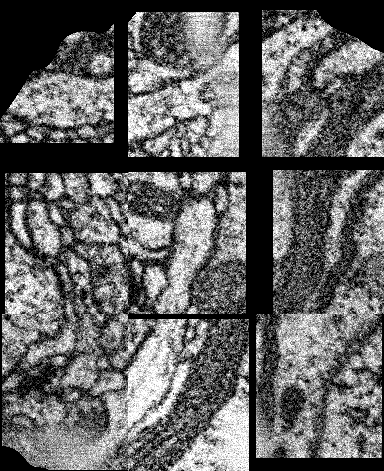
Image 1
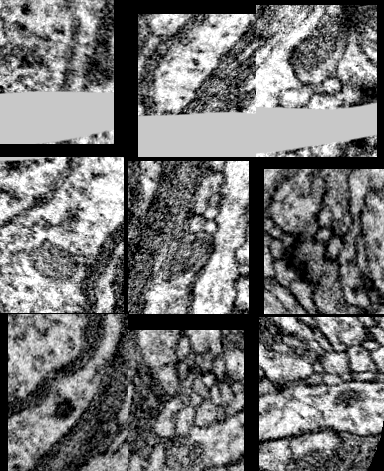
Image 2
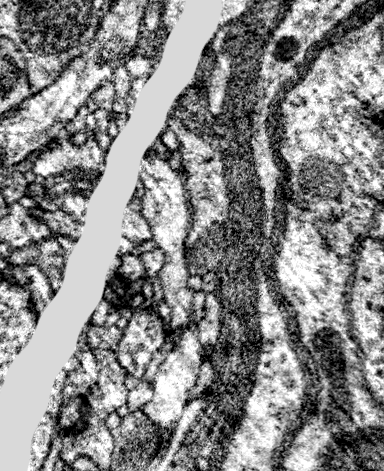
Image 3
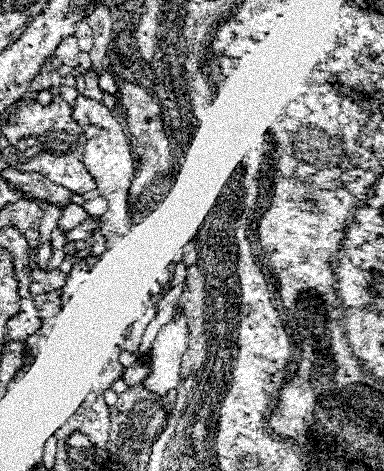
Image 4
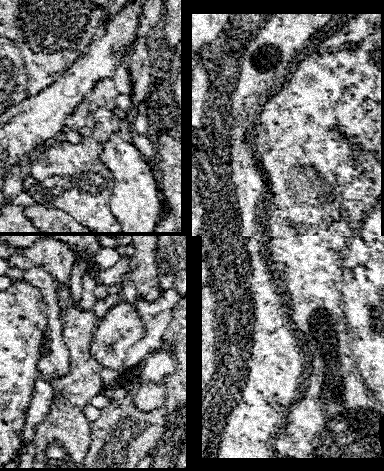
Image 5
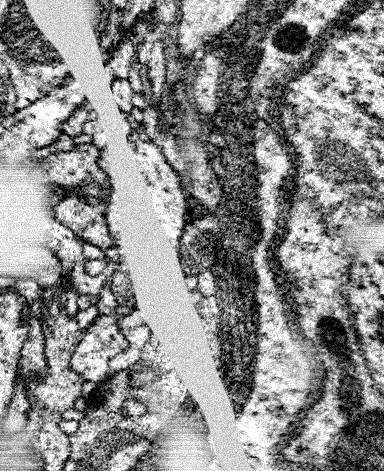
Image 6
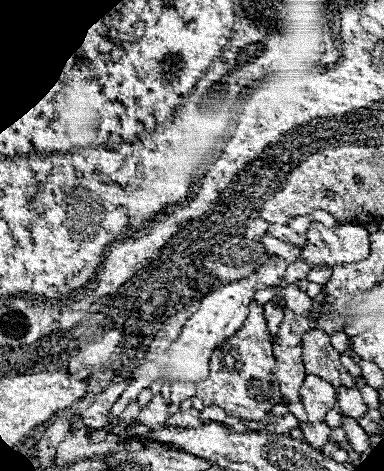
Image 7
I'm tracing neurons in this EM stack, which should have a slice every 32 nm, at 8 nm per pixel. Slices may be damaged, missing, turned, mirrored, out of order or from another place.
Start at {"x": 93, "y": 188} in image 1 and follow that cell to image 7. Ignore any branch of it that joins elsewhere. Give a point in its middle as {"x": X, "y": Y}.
{"x": 284, "y": 424}

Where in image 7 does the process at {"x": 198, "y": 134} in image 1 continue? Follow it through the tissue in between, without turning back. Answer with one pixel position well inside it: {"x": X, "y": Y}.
{"x": 153, "y": 414}

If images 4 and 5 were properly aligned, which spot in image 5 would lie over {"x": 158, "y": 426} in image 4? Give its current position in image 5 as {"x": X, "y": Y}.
{"x": 141, "y": 446}

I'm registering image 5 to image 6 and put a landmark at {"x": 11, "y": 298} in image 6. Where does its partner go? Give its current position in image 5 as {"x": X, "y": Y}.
{"x": 23, "y": 289}

